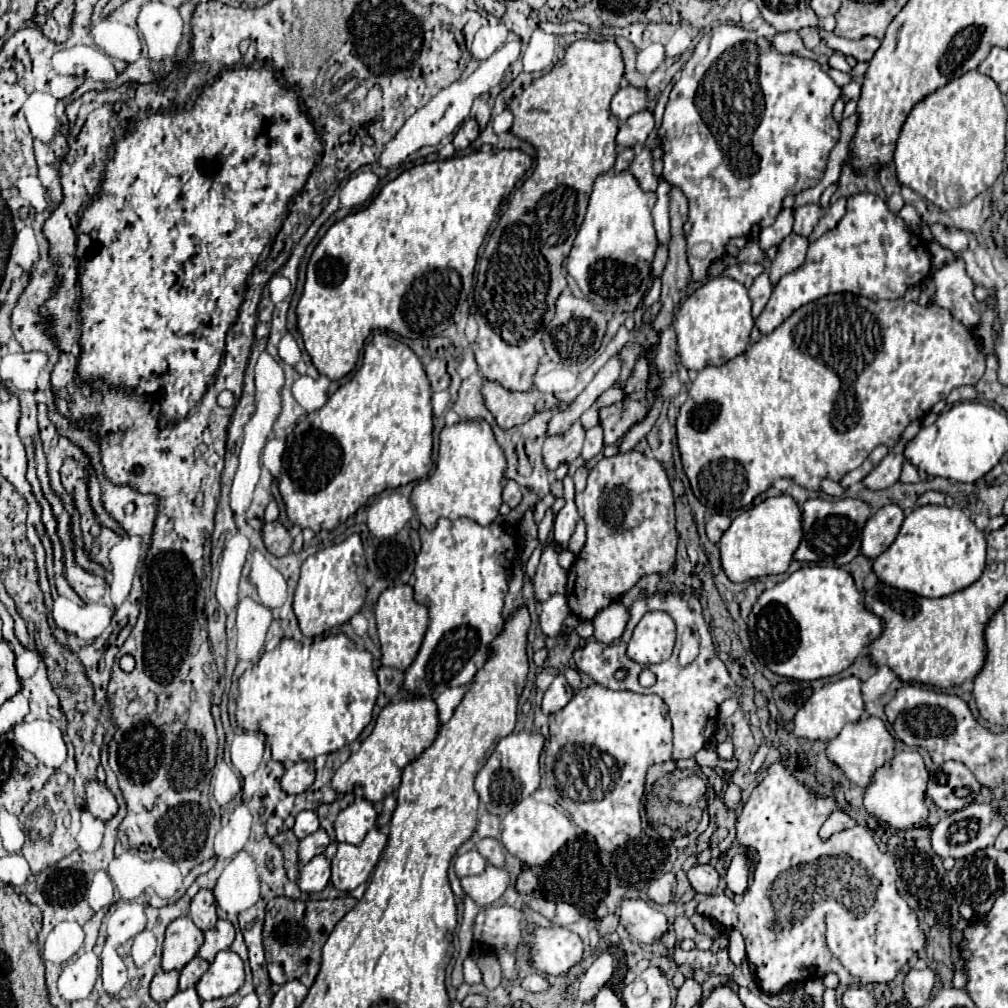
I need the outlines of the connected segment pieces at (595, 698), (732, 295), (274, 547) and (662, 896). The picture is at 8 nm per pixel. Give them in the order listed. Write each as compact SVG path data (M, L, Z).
M592 684L588 688L582 688L574 694L574 698L552 716L550 722L550 740L548 740L548 748L546 748L546 784L550 788L550 792L554 794L554 800L568 812L568 816L588 834L592 834L596 838L596 844L600 846L602 852L610 854L614 852L618 846L626 844L628 840L640 838L642 836L642 822L640 822L640 798L644 794L644 778L646 778L646 770L652 764L662 764L666 760L672 758L672 724L670 724L670 716L668 716L668 706L664 704L664 700L660 696L642 696L642 694L634 694L634 692L612 692L600 684Z
M710 278L702 288L684 300L672 326L678 336L678 356L684 368L698 372L708 366L722 366L724 362L744 354L750 344L754 318L746 288L732 278Z
M268 522L268 524L264 524L262 536L264 536L264 544L266 544L268 552L272 552L274 556L284 556L284 554L290 552L292 536L290 536L288 528L282 526L280 522Z
M672 872L662 874L656 878L648 888L648 898L656 904L668 904L676 892L676 876Z

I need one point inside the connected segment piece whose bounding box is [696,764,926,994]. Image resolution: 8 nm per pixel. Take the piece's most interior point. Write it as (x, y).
(849, 919)

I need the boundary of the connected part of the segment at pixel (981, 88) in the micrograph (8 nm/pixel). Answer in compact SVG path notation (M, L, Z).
M978 70L950 80L944 88L924 98L908 116L894 152L896 178L902 186L912 188L928 202L934 202L942 210L952 210L968 204L972 198L988 190L1002 172L1006 148L1006 108L996 82Z

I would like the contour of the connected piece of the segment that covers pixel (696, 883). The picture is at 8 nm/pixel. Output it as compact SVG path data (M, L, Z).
M696 864L688 870L688 880L692 884L692 888L700 894L710 894L716 890L718 886L718 872L714 870L714 866L710 864Z

